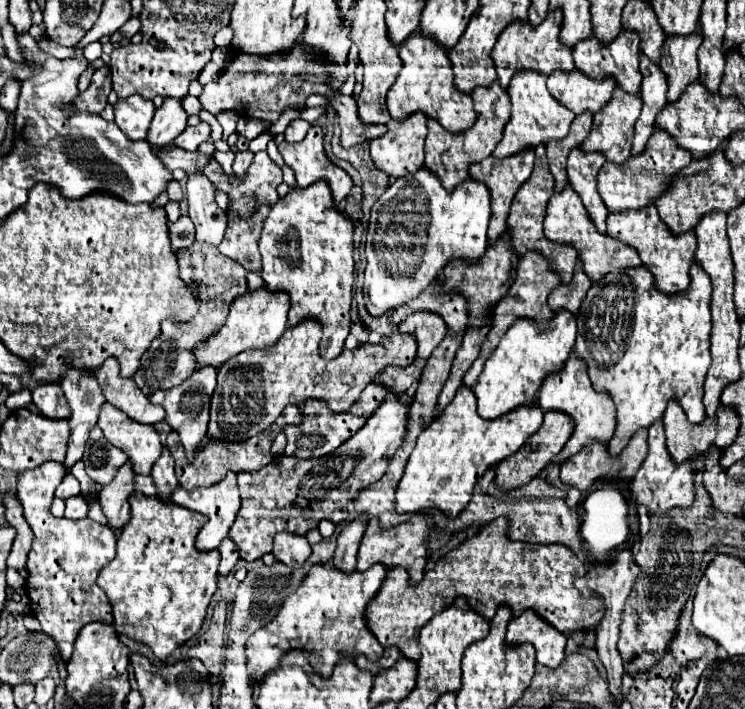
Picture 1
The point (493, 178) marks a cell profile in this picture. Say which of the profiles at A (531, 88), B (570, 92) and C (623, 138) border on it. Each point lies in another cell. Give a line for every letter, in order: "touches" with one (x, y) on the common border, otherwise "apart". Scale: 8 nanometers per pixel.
A: touches (510, 156)
B: apart
C: apart

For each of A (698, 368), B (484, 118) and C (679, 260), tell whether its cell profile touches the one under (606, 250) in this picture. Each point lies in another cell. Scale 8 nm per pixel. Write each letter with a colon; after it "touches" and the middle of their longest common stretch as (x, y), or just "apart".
A: touches (614, 271)
B: apart
C: touches (626, 245)

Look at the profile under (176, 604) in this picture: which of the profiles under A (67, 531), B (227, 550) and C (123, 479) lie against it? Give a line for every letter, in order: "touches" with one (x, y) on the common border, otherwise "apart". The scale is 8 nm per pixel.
A: touches (101, 587)
B: touches (218, 563)
C: touches (129, 513)

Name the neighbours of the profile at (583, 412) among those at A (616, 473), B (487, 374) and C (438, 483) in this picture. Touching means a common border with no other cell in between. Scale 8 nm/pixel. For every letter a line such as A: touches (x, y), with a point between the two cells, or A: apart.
A: touches (583, 449)
B: touches (549, 375)
C: touches (539, 407)

